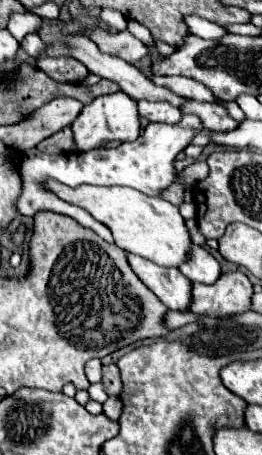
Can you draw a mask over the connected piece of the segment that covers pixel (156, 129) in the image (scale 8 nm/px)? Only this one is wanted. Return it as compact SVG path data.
M184 114L182 120L176 124L148 124L146 130L134 142L120 144L118 148L92 150L92 152L84 152L84 154L76 154L76 152L42 154L38 150L26 150L26 152L22 152L22 160L18 166L20 178L22 178L22 194L18 198L18 212L34 218L34 214L40 210L52 210L56 214L74 218L76 222L80 222L80 226L96 232L106 242L114 242L110 230L104 228L104 224L90 218L90 214L86 210L72 206L68 202L62 202L52 192L44 190L44 186L42 186L44 180L56 178L59 182L72 188L81 184L106 187L126 186L148 196L160 196L174 182L174 176L176 176L174 160L192 142L192 138L196 136L196 130L204 130L200 118L196 118L194 114Z

